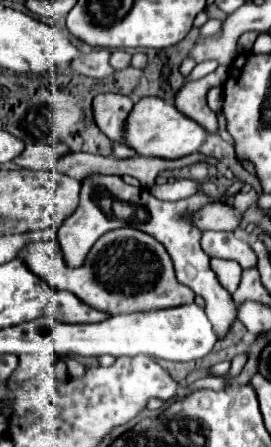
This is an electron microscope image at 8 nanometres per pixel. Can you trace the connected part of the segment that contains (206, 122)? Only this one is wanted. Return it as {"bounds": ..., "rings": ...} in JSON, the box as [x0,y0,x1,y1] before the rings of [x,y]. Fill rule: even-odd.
{"bounds":[176,66,228,134],"rings":[[[218,66],[212,74],[196,82],[184,84],[182,90],[176,94],[176,108],[182,114],[186,114],[190,120],[198,122],[208,134],[214,134],[218,130],[218,120],[216,120],[216,114],[206,104],[206,94],[210,88],[222,86],[226,82],[226,74],[228,74],[228,68]]]}

